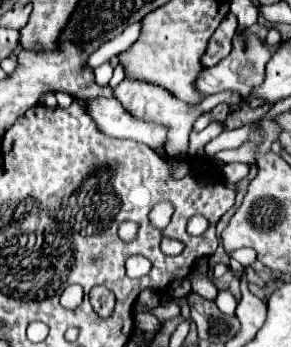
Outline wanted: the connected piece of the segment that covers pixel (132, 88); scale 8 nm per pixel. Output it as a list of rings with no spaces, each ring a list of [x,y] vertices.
[[[122,80],[118,84],[118,88],[114,90],[114,98],[126,108],[126,112],[132,112],[132,116],[138,116],[138,120],[154,120],[154,124],[166,124],[166,128],[170,128],[170,140],[166,140],[166,148],[164,152],[168,156],[182,156],[186,154],[186,148],[188,148],[188,134],[194,126],[194,120],[202,114],[202,112],[208,112],[212,110],[216,104],[220,102],[230,102],[230,108],[242,104],[242,96],[234,94],[234,92],[222,92],[222,94],[214,94],[214,96],[206,96],[198,108],[170,96],[164,88],[158,88],[158,86],[152,86],[152,84],[146,84],[146,82],[134,82],[134,80]]]

